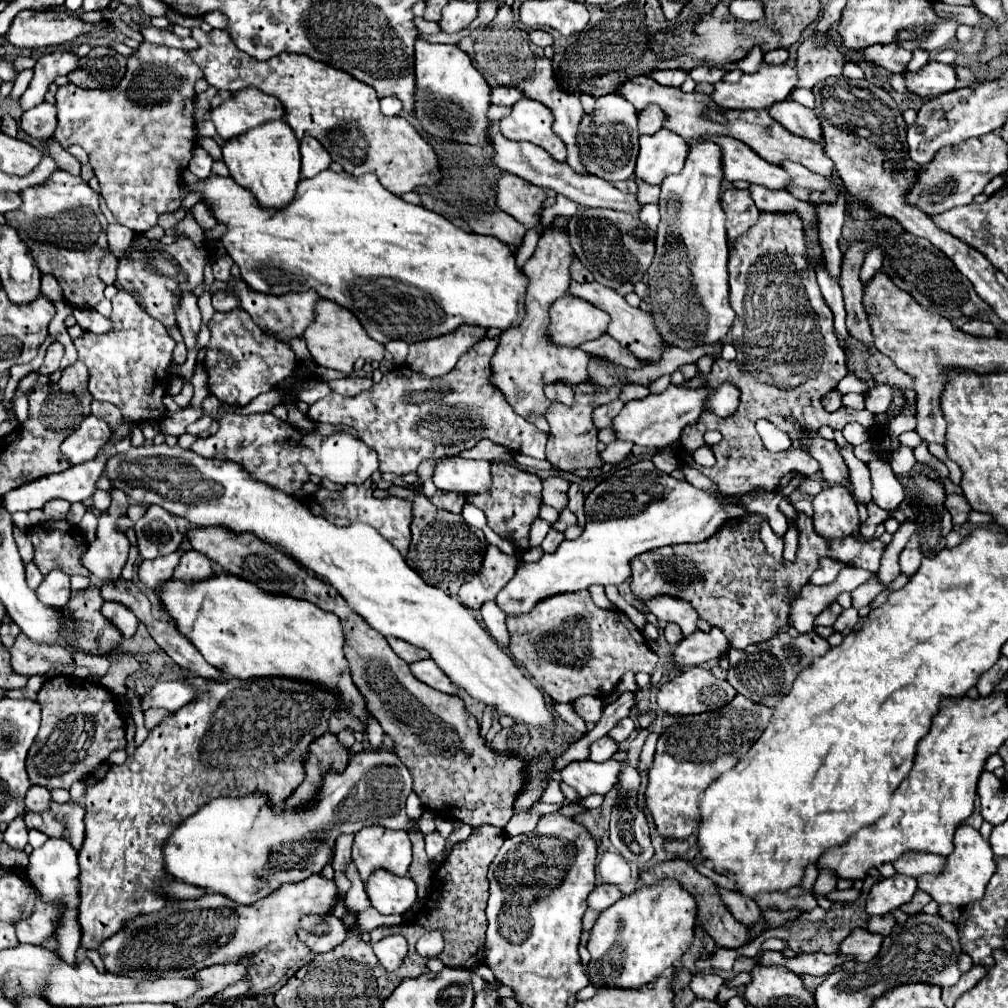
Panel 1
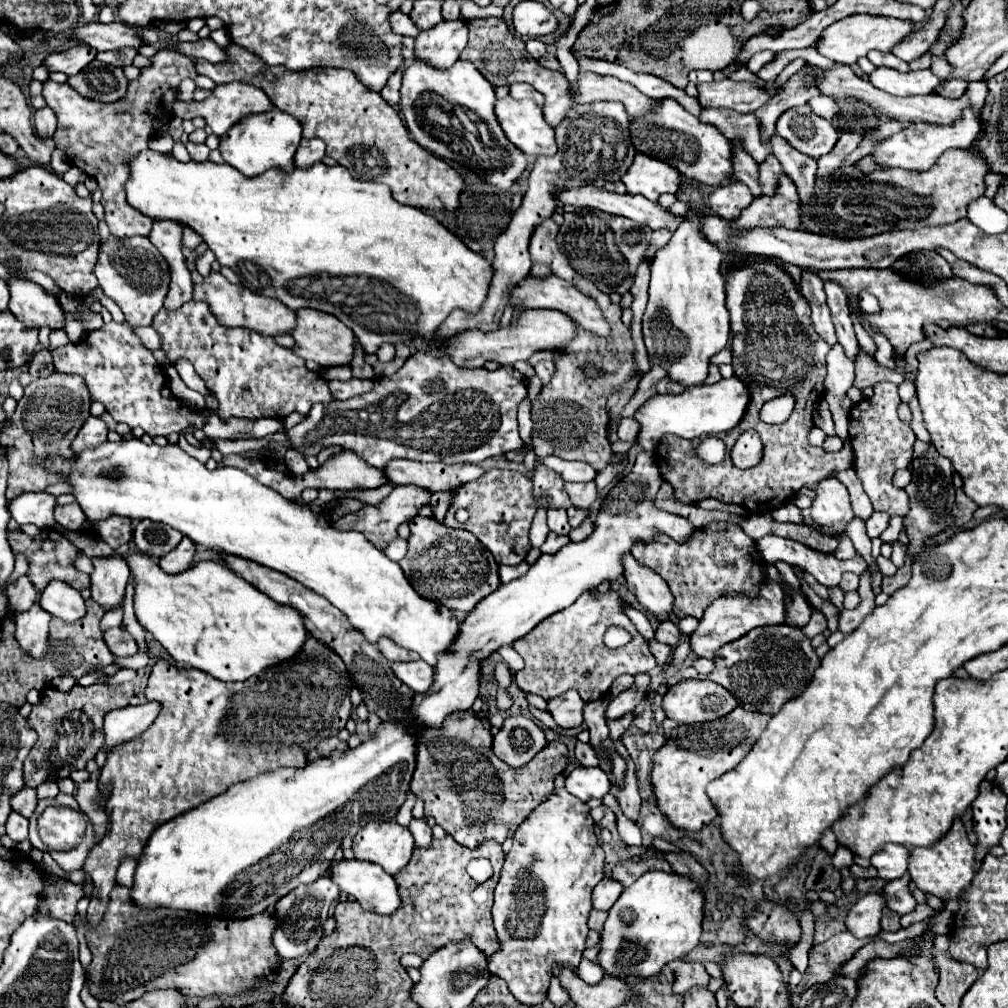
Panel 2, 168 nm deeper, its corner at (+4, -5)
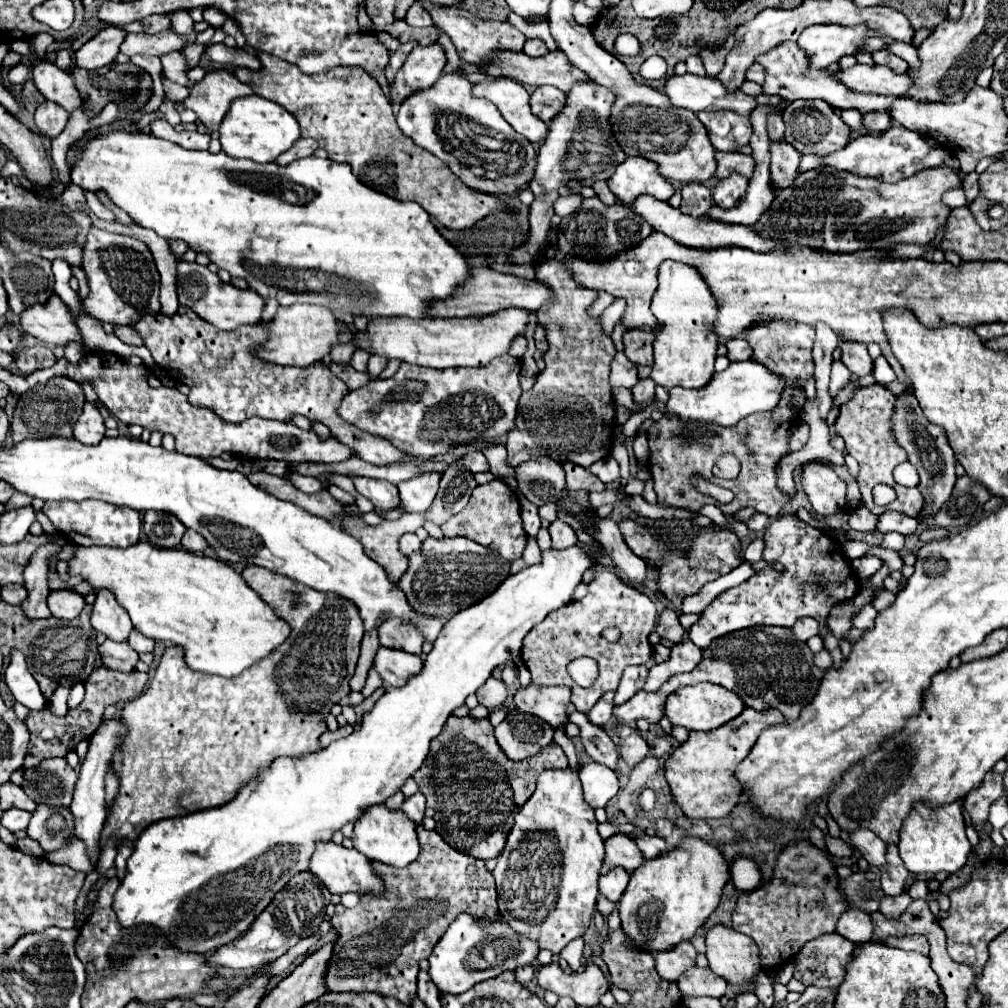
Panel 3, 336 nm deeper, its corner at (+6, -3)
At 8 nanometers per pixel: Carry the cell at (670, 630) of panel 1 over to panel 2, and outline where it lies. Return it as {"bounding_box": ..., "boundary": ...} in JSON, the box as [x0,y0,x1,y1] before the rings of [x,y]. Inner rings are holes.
{"bounding_box":[656,620,680,648],"boundary":[[[672,620],[660,622],[660,626],[656,628],[656,640],[664,642],[664,644],[670,644],[674,648],[680,642],[680,630],[678,630],[678,626]]]}

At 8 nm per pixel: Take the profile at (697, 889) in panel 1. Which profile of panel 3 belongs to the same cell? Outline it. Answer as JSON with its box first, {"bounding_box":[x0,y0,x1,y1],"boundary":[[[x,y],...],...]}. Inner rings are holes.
{"bounding_box":[602,834,646,874],"boundary":[[[616,834],[606,840],[606,858],[602,866],[602,874],[610,872],[616,866],[622,866],[628,874],[632,874],[638,866],[642,866],[646,858],[640,854],[640,848],[630,836]]]}

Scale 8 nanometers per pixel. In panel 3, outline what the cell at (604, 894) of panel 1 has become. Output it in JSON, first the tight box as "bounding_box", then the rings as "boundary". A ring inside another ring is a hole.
{"bounding_box":[598,868,630,902],"boundary":[[[614,868],[610,870],[608,874],[602,874],[598,878],[598,888],[600,888],[600,894],[606,896],[610,902],[618,902],[626,884],[628,884],[630,876],[626,874],[624,868]]]}

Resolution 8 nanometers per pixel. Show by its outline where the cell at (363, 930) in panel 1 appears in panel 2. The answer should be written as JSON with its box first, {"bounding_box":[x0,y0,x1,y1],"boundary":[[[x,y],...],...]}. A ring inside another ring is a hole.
{"bounding_box":[396,792,416,826],"boundary":[[[410,792],[408,798],[406,798],[406,802],[400,806],[400,810],[398,810],[398,814],[396,814],[396,822],[398,822],[398,824],[402,824],[402,826],[408,826],[408,824],[410,824],[414,800],[416,800],[416,796]]]}

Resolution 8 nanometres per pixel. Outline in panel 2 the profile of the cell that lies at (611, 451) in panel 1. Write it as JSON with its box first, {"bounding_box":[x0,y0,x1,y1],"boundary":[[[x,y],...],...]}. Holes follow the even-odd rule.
{"bounding_box":[618,418,638,442],"boundary":[[[624,418],[618,426],[618,438],[624,442],[632,442],[634,434],[638,434],[638,422],[634,418]]]}

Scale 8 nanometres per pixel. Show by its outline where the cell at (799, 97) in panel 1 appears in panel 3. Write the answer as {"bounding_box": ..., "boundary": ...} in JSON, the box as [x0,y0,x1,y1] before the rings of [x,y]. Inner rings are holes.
{"bounding_box":[838,110,862,130],"boundary":[[[840,110],[838,114],[852,130],[862,130],[862,114],[858,110]]]}

